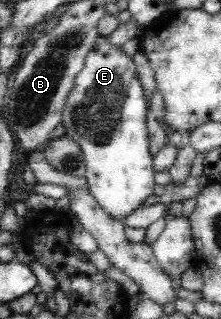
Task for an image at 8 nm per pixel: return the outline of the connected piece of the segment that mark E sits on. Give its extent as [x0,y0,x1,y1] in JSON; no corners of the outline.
[61,32,153,218]

